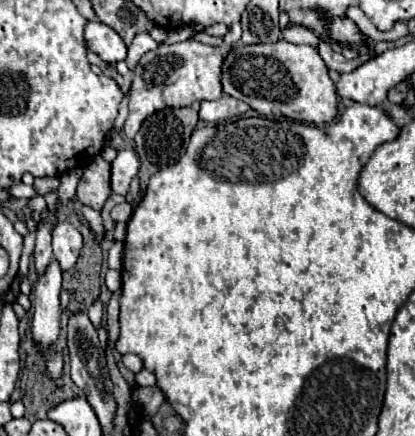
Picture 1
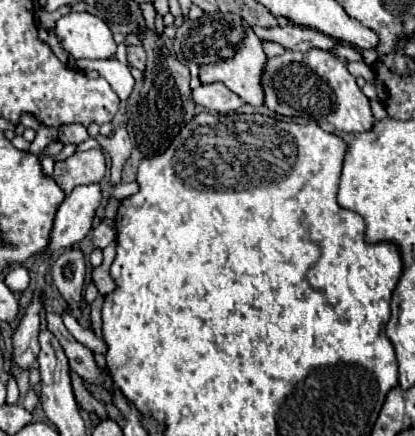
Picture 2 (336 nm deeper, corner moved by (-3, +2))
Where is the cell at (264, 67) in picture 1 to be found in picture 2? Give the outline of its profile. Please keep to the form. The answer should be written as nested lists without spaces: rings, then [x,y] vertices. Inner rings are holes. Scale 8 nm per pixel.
[[[311,48],[307,52],[285,52],[283,56],[269,58],[263,74],[265,104],[269,110],[283,116],[301,116],[303,120],[329,122],[343,132],[367,132],[373,128],[375,118],[369,98],[361,92],[355,76],[349,74],[345,64],[327,50]]]

